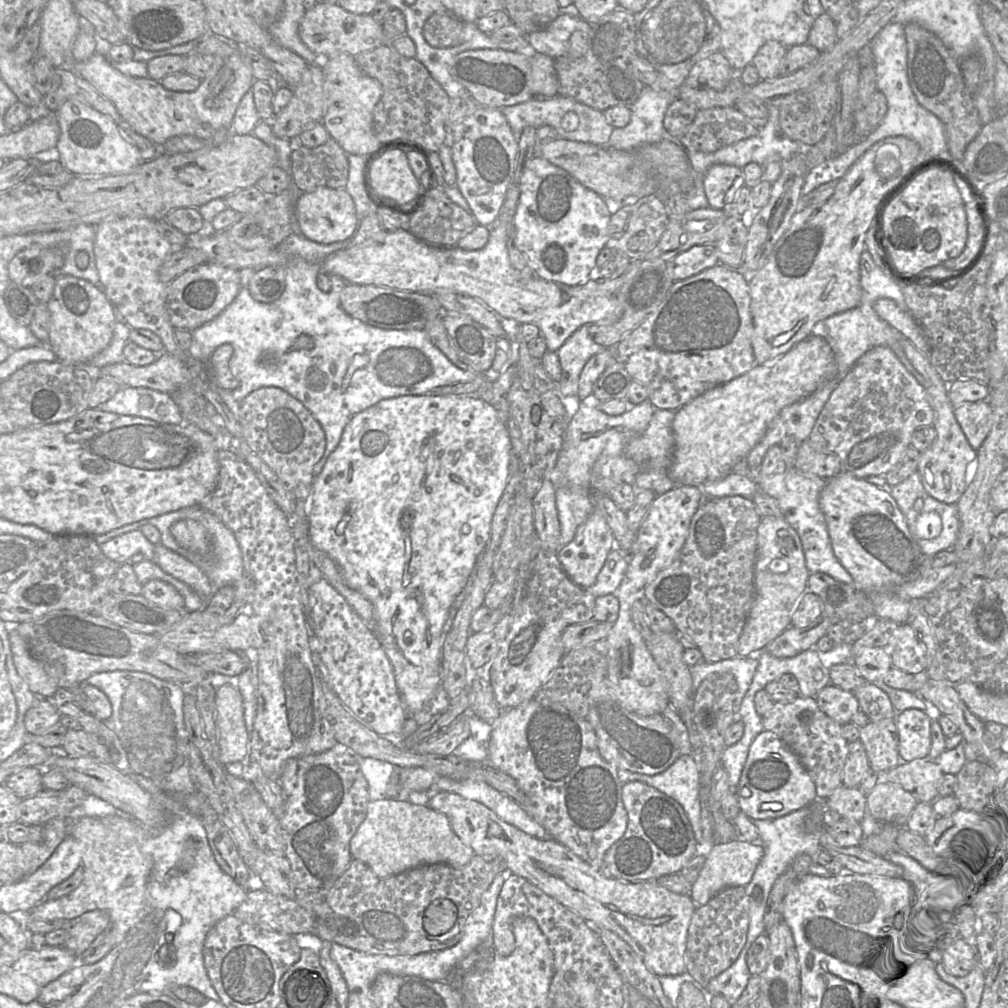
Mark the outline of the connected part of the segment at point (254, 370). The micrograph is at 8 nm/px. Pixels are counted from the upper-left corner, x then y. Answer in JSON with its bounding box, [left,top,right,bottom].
[192,233,476,477]

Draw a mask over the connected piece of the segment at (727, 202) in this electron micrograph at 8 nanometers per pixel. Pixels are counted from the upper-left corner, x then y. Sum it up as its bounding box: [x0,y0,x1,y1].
[702,164,744,208]

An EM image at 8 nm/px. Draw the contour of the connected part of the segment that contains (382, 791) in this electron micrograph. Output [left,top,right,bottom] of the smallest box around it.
[355,755,395,800]

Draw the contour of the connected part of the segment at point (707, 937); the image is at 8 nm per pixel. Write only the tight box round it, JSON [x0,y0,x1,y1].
[686,887,750,989]

